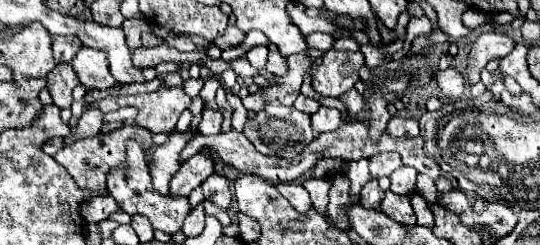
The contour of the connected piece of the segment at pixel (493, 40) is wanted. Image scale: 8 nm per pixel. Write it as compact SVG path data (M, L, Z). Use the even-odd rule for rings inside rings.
M481 33L469 51L469 63L465 69L469 84L473 85L480 79L480 72L491 57L505 57L515 47L515 41L503 33Z

